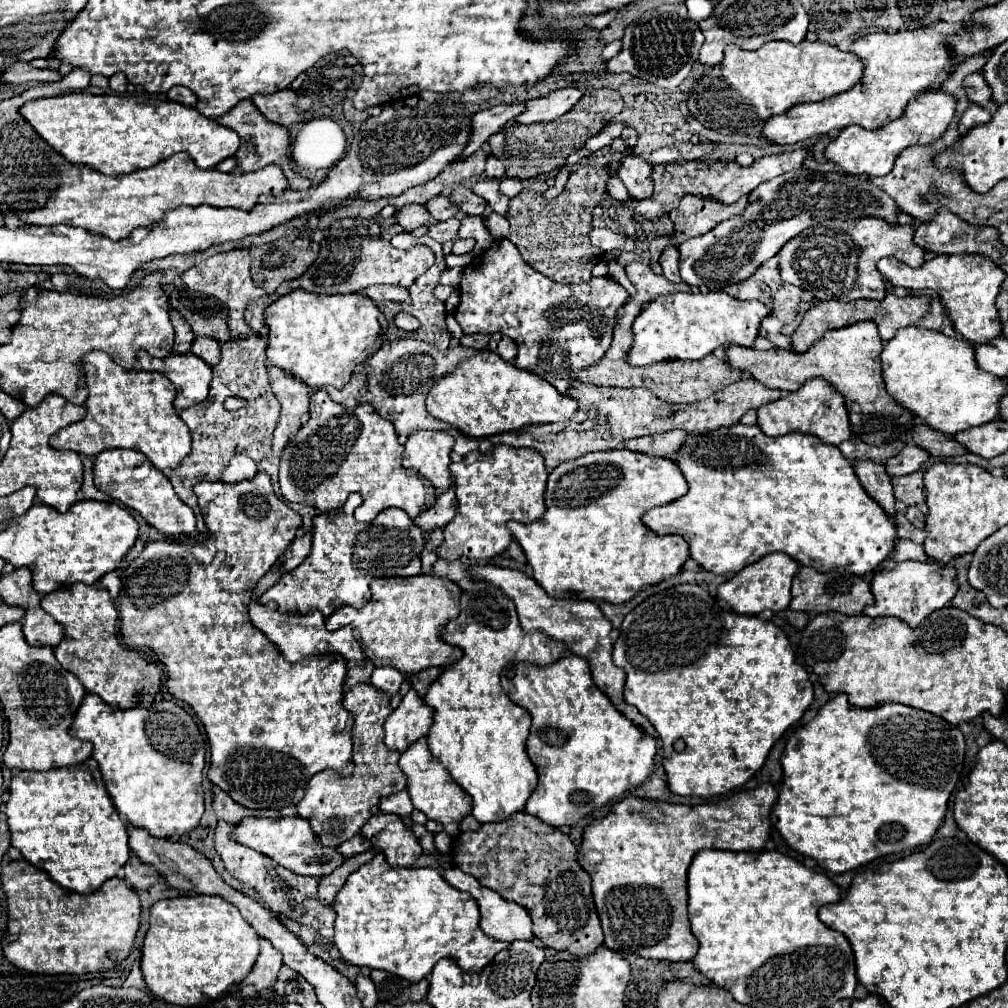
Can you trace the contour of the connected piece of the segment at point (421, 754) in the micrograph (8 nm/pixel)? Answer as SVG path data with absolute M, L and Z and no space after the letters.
M426 738L416 740L416 744L410 744L410 748L400 754L400 768L408 778L406 790L412 798L414 808L422 810L430 820L442 822L444 832L454 836L458 832L458 822L472 810L472 798L460 786L454 784L448 770L444 770L444 766L430 754Z

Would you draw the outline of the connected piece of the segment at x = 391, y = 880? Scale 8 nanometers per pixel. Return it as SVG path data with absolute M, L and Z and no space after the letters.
M376 852L372 862L360 866L348 876L344 888L336 894L334 910L334 946L348 964L380 968L408 982L420 982L426 978L440 958L456 960L464 972L482 972L500 950L510 948L510 944L498 942L480 930L480 912L472 894L452 888L436 868L392 868L382 852Z

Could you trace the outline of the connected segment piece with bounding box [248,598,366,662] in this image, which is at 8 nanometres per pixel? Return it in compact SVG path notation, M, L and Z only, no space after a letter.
M252 598L250 604L250 620L252 624L262 630L270 642L274 642L278 646L278 650L282 652L282 656L288 662L298 662L306 656L314 656L314 654L328 654L328 652L336 652L340 656L344 656L346 660L356 660L356 662L364 662L364 652L360 648L360 642L354 638L352 628L340 628L340 630L326 630L325 617L319 612L314 611L308 614L280 614L278 610L268 610L264 608L264 604L258 602L258 598Z

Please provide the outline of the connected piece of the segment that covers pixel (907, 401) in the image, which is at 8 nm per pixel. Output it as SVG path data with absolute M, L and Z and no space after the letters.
M908 326L896 332L882 350L886 390L896 402L920 416L928 426L944 434L958 434L1000 416L996 404L1006 394L1006 380L984 372L976 364L974 346L962 338L950 338L938 330Z

